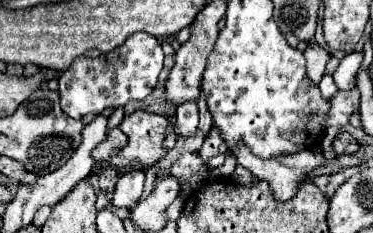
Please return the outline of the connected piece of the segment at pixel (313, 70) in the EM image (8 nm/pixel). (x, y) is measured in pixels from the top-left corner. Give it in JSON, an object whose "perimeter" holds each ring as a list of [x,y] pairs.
{"perimeter":[[[311,42],[311,44],[307,44],[303,56],[307,60],[307,76],[311,76],[311,80],[317,84],[321,80],[321,76],[325,74],[325,64],[329,60],[329,52],[325,48],[321,48],[319,44]]]}

